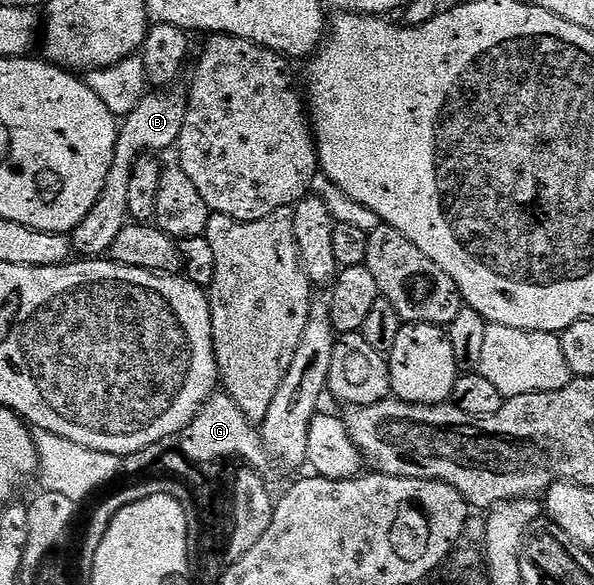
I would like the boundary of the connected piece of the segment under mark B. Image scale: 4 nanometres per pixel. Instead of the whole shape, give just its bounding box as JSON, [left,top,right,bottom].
[72,90,186,258]

